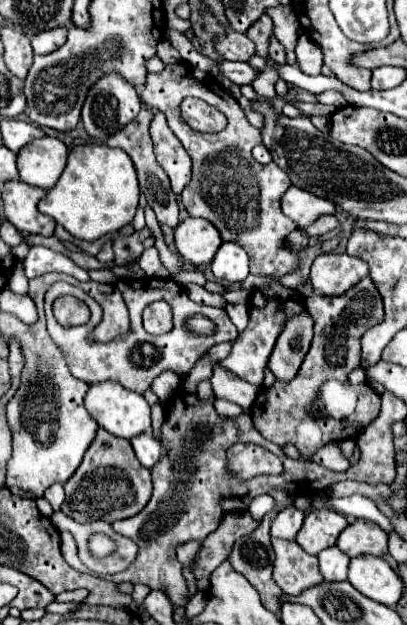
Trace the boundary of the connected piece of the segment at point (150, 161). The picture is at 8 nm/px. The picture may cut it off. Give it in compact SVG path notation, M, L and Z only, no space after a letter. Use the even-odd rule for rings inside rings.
M142 107L142 111L138 113L138 119L134 119L134 123L128 123L126 127L122 127L122 131L118 131L118 135L112 135L106 145L108 147L120 147L124 149L134 165L136 165L136 171L138 171L138 181L140 181L140 191L146 195L146 201L150 203L150 207L154 209L156 217L158 217L158 223L160 225L168 225L168 227L176 227L178 225L178 201L176 201L176 195L172 193L170 189L170 181L168 181L168 175L164 173L164 169L158 165L156 157L154 157L154 151L152 151L152 139L150 139L150 133L148 133L148 127L150 127L150 121L154 117L154 111L150 107Z

